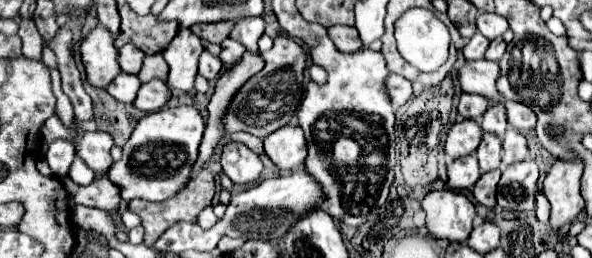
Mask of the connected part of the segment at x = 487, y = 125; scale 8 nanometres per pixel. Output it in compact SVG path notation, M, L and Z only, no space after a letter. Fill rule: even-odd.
M498 104L498 106L490 106L486 110L486 114L482 116L482 130L484 132L492 132L496 136L504 136L508 128L508 122L506 122L506 112L504 112L504 106Z

